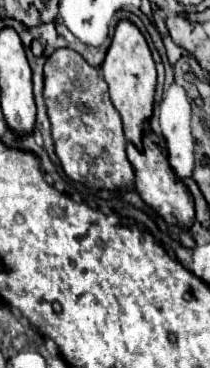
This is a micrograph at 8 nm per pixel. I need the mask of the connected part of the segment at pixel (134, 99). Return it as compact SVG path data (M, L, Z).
M119 20L115 26L115 34L111 40L111 46L105 54L105 60L101 64L101 72L105 82L109 84L109 96L117 112L121 114L125 138L133 142L141 150L141 134L143 134L143 122L151 118L153 114L153 96L155 96L155 62L151 58L151 50L147 46L147 40L139 32L139 28L129 20Z

